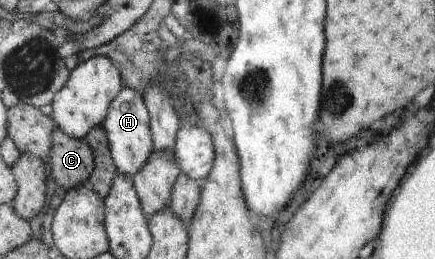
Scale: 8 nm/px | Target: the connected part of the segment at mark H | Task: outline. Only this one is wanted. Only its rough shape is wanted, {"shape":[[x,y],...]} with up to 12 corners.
{"shape":[[123,86],[103,122],[118,174],[154,149],[143,96]]}

